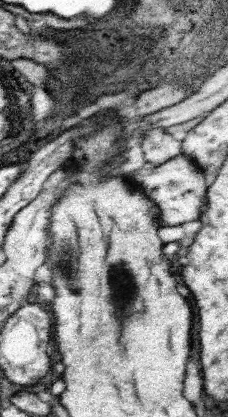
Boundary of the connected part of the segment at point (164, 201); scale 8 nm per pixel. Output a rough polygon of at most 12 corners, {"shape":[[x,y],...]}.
{"shape":[[184,154],[126,173],[158,226],[196,220],[210,181]]}

